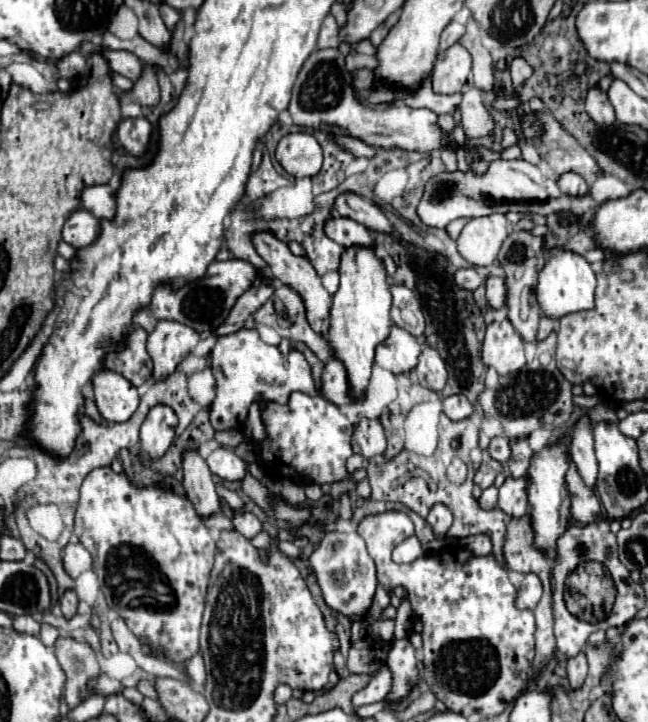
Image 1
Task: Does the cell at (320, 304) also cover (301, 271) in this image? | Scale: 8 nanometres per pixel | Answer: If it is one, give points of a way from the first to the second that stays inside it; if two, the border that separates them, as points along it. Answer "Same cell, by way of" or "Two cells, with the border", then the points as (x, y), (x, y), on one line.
Same cell, by way of (309, 288)

